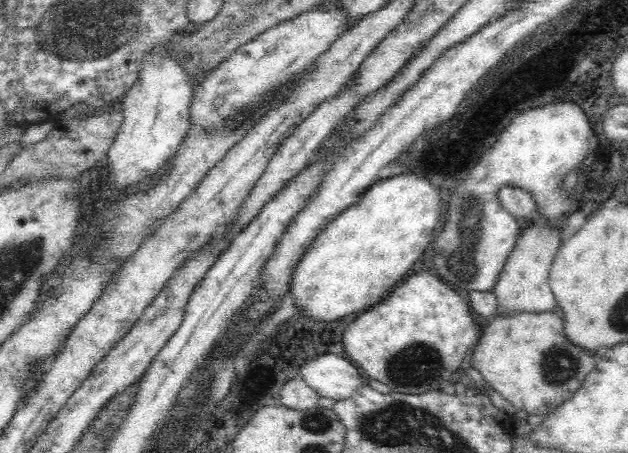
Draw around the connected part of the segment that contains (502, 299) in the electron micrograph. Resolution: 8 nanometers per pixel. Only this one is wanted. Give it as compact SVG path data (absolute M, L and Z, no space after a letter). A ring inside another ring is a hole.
M546 220L540 226L533 226L525 222L522 235L516 239L514 248L492 289L498 299L494 315L504 316L504 314L512 314L512 312L536 313L557 310L557 304L549 285L549 274L560 244L560 228L554 228L552 223L548 223Z

